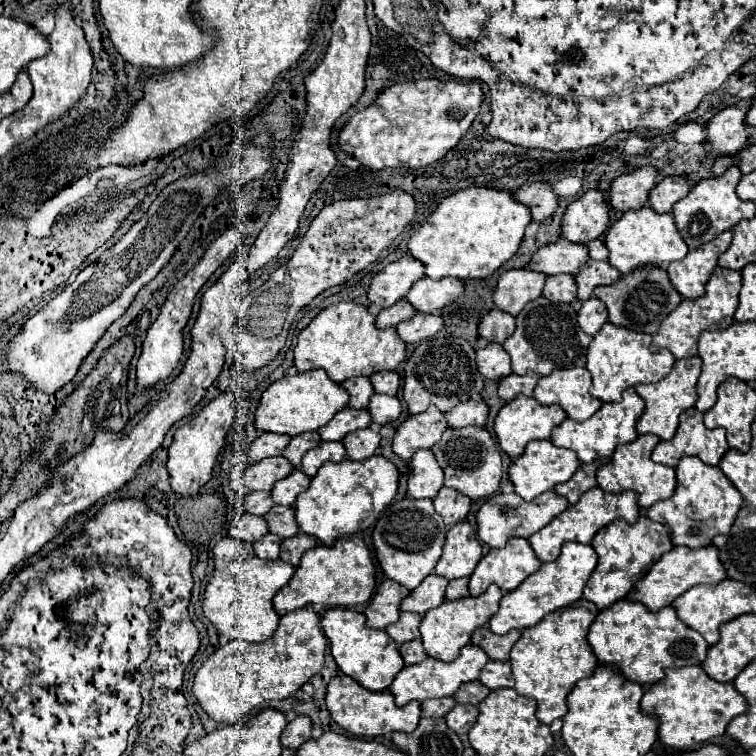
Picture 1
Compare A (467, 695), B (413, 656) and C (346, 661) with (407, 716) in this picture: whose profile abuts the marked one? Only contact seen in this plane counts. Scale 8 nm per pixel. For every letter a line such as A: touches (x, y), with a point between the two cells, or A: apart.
A: apart
B: apart
C: touches (362, 685)

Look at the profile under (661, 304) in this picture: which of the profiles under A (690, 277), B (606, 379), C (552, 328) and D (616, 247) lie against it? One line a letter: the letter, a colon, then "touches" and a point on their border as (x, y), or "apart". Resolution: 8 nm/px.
A: touches (673, 285)
B: touches (629, 328)
C: apart
D: touches (644, 266)

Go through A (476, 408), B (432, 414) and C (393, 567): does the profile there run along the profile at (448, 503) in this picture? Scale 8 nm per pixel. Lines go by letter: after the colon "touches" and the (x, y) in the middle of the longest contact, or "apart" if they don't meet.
A: apart
B: apart
C: touches (439, 514)

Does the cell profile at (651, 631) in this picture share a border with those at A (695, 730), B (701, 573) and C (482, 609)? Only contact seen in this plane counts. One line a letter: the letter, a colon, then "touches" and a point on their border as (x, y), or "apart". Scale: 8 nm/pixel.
A: touches (672, 669)
B: touches (646, 605)
C: apart

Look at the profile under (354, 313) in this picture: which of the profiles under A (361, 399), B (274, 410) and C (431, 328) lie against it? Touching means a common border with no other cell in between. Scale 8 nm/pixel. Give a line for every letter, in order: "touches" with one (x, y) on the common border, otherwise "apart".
A: touches (355, 376)
B: touches (324, 370)
C: touches (400, 336)

